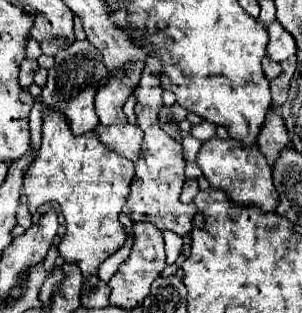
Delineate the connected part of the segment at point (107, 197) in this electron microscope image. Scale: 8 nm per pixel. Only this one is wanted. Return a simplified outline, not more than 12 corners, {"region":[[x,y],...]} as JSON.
{"region":[[44,111],[24,193],[58,203],[84,287],[126,233],[134,163]]}

